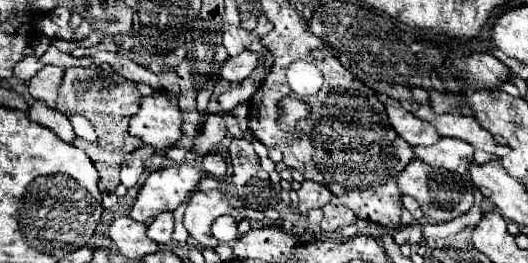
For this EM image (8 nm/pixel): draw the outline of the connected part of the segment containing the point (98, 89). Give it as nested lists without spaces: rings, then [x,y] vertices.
[[[90,65],[90,67],[70,67],[64,73],[64,81],[58,91],[58,109],[62,113],[78,113],[84,115],[96,129],[98,141],[88,143],[84,139],[76,139],[74,145],[82,149],[94,167],[100,173],[100,191],[112,191],[116,185],[120,185],[120,165],[122,157],[126,153],[136,151],[144,143],[138,137],[132,137],[128,133],[128,121],[132,115],[138,113],[140,107],[140,91],[136,83],[124,79],[118,75],[110,65]]]

